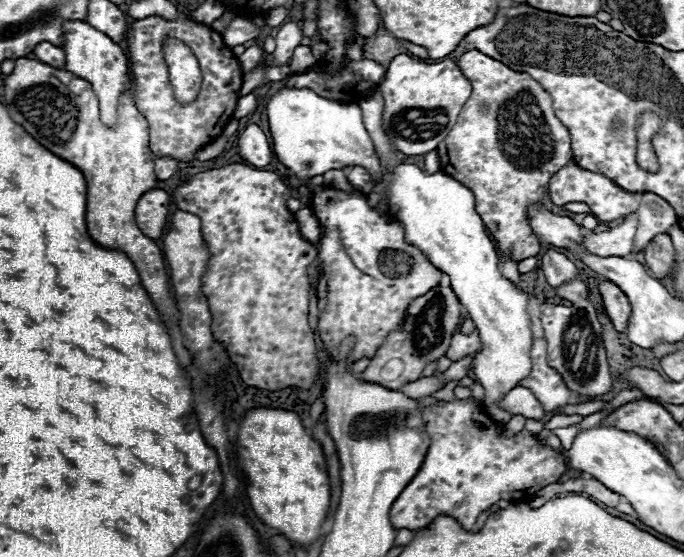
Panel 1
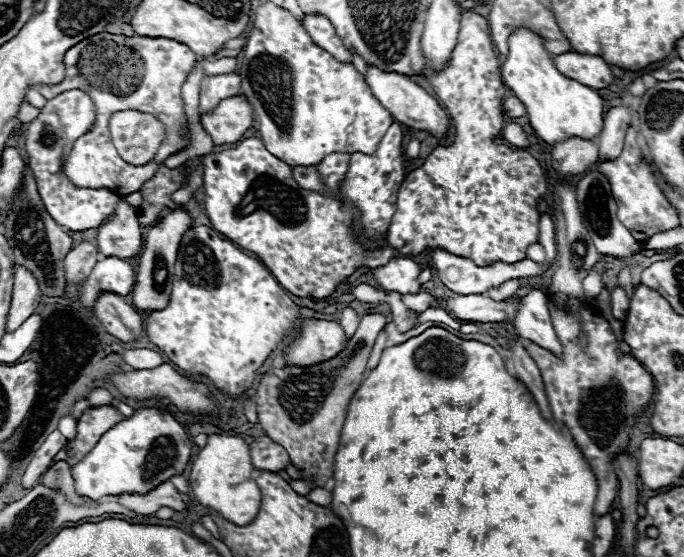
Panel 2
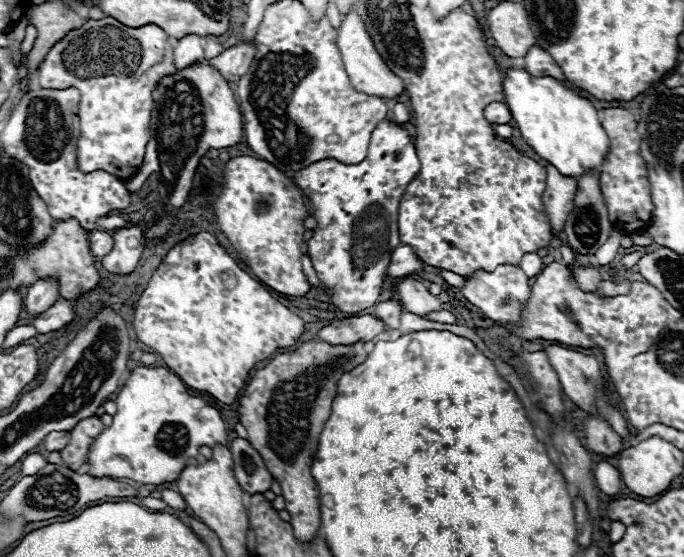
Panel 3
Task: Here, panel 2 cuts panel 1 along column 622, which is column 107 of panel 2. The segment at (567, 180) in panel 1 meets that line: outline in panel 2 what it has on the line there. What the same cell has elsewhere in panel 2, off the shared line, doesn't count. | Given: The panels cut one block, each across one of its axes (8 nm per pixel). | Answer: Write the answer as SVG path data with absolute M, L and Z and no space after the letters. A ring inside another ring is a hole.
M68 90L48 100L46 106L40 108L38 118L28 124L28 132L26 132L28 166L38 184L38 192L44 202L44 208L60 226L74 232L100 226L114 212L116 204L122 200L120 196L116 196L106 188L102 190L78 188L68 180L68 176L62 170L62 158L66 158L74 140L84 132L82 126L74 126L74 124L94 124L94 120L96 120L96 108L92 98L82 90Z

